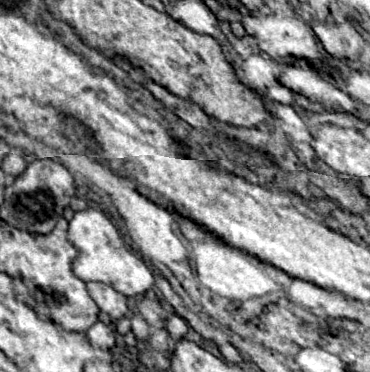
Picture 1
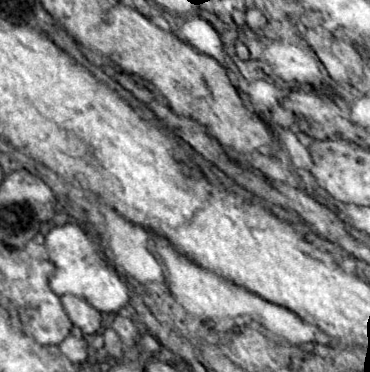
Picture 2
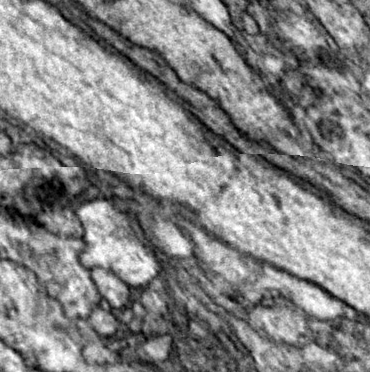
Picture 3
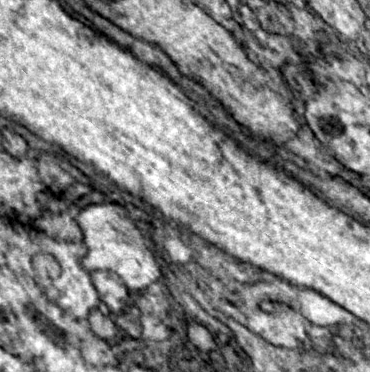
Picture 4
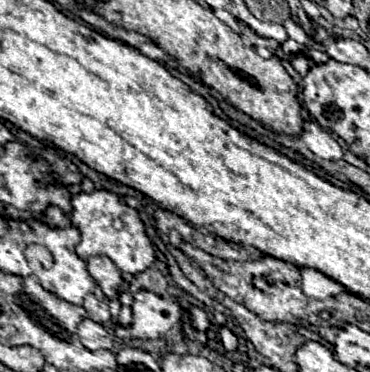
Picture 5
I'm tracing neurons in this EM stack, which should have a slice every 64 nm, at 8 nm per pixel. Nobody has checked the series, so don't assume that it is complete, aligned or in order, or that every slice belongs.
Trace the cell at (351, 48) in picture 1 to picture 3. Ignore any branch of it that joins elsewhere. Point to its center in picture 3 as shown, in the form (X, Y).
(348, 29)

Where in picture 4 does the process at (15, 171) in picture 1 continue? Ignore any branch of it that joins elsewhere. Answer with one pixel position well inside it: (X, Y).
(13, 144)

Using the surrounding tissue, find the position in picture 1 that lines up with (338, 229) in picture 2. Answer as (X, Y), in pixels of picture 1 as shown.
(361, 204)

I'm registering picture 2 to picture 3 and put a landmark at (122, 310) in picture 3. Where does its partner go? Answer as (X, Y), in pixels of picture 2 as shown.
(94, 336)

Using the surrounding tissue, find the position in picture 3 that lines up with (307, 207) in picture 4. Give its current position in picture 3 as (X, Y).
(324, 213)

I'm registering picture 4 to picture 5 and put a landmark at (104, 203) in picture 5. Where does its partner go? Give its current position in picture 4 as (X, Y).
(114, 217)

